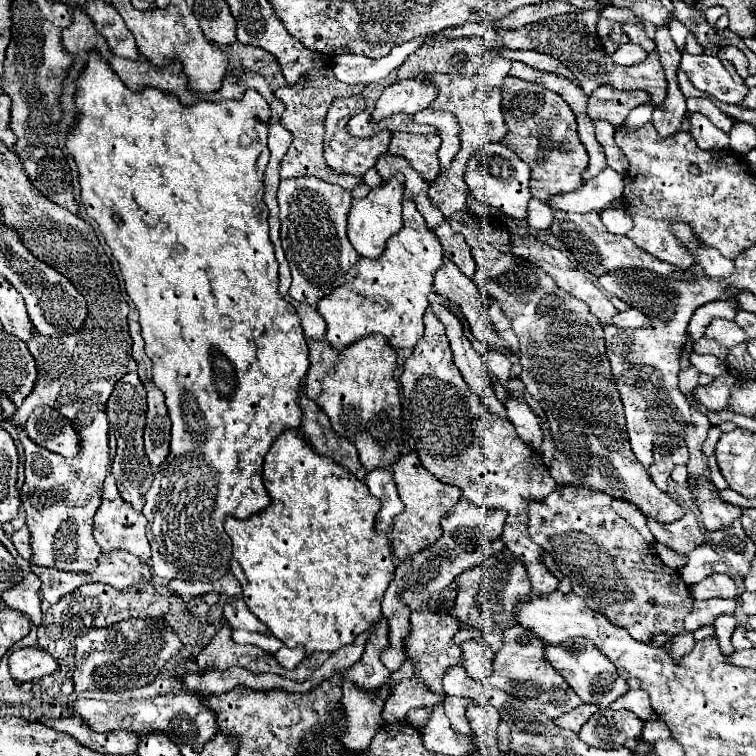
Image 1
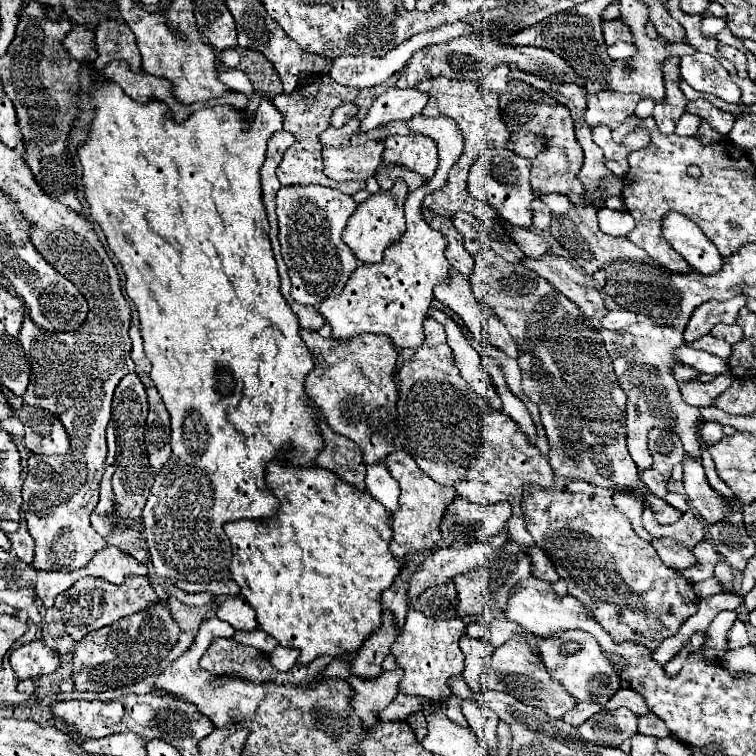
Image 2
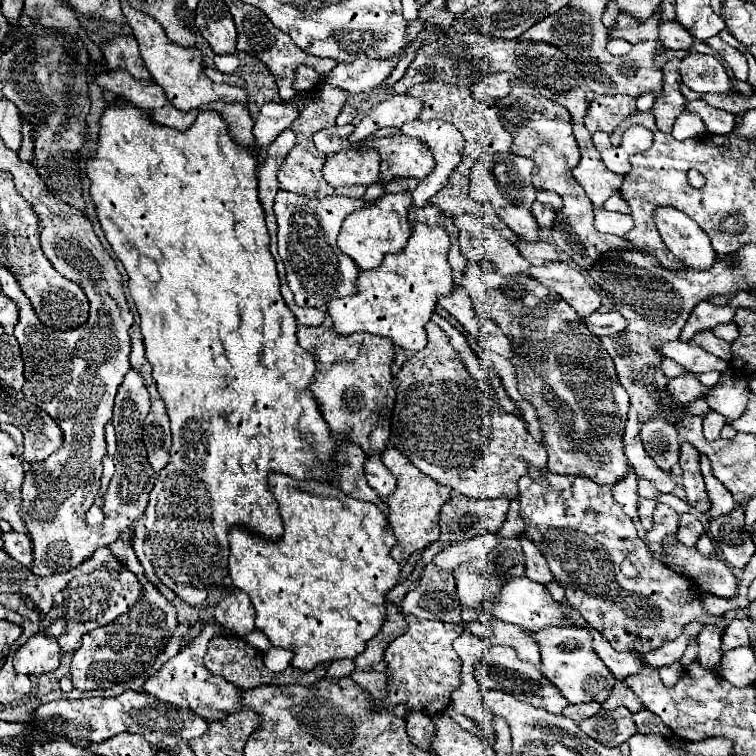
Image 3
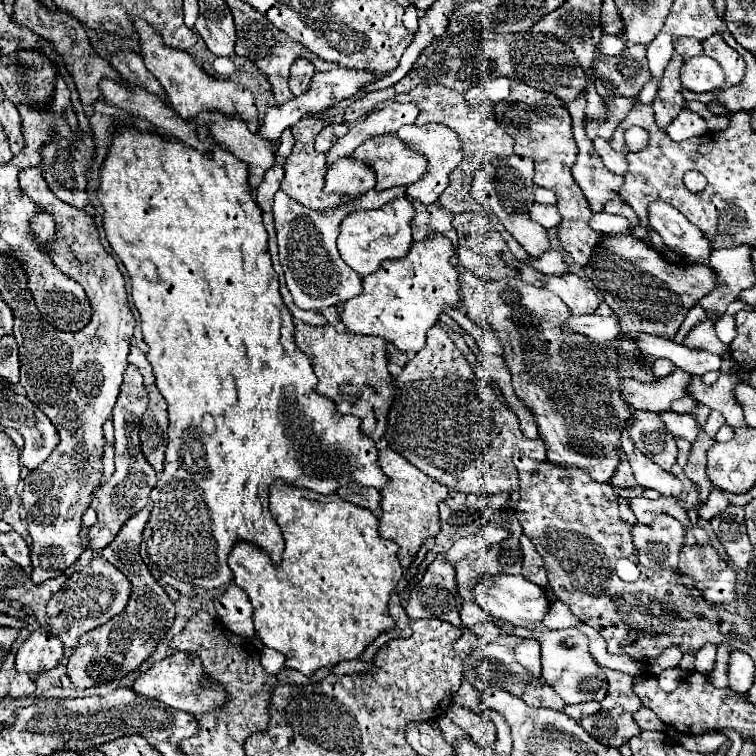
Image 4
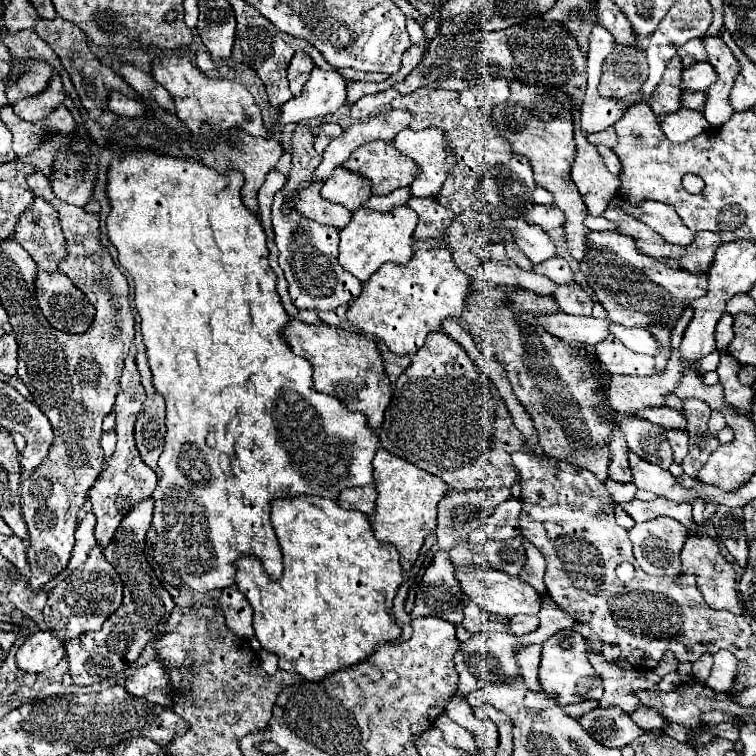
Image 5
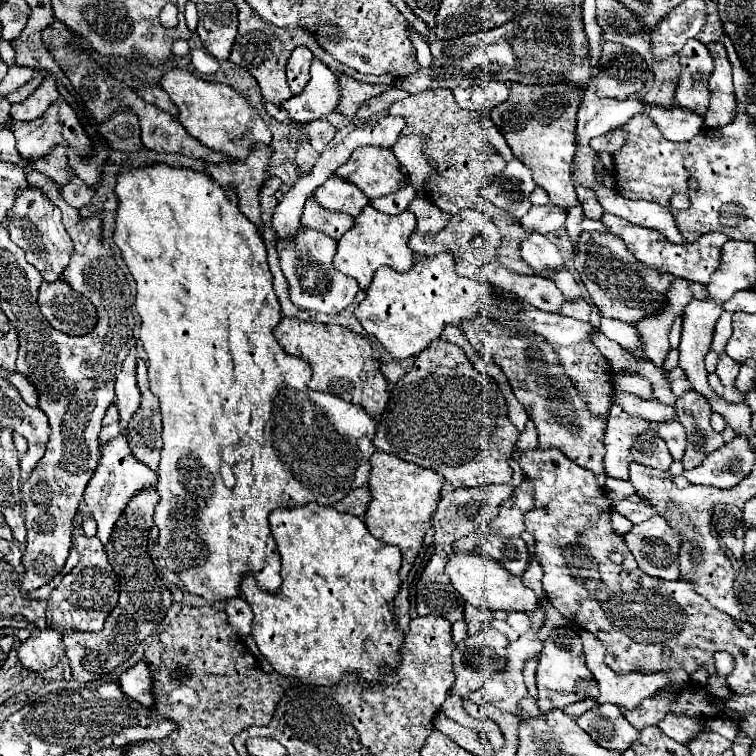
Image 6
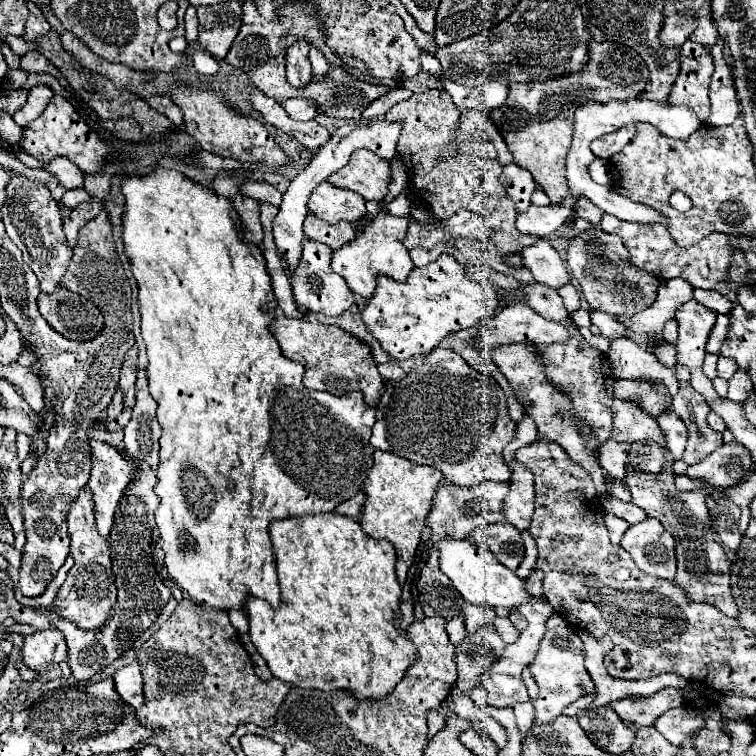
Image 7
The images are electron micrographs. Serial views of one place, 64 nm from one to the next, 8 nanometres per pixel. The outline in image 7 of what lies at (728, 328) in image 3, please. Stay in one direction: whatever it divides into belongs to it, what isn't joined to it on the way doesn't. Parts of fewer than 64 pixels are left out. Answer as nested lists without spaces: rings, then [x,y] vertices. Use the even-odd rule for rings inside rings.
[[[718,314],[716,322],[714,322],[714,328],[710,332],[710,338],[708,338],[708,344],[706,344],[706,352],[708,354],[718,354],[724,338],[726,338],[726,332],[728,330],[728,314]]]

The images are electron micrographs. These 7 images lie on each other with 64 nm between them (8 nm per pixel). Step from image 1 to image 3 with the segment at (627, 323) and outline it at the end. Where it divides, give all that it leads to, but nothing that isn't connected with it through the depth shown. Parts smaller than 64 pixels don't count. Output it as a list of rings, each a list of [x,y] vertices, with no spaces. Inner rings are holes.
[[[594,312],[590,314],[588,318],[582,318],[582,322],[588,326],[588,330],[592,334],[596,334],[598,338],[602,336],[614,336],[618,334],[620,330],[624,330],[626,326],[626,320],[622,318],[620,312],[608,312],[608,314],[600,314],[600,312]]]

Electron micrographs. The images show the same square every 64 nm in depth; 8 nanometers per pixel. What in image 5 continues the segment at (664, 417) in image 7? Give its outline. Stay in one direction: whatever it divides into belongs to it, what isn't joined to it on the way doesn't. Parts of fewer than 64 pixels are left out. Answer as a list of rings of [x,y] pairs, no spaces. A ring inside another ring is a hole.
[[[666,430],[666,438],[674,450],[674,462],[682,462],[688,452],[688,434],[686,430]]]

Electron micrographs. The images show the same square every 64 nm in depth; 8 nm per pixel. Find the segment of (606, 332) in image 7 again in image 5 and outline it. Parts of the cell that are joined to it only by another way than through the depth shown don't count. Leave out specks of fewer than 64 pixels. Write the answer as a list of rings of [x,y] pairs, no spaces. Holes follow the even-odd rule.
[[[610,322],[608,330],[610,330],[610,334],[612,334],[614,338],[618,338],[626,348],[630,348],[630,350],[634,350],[634,352],[654,356],[654,354],[660,350],[658,342],[656,342],[656,340],[652,338],[652,334],[646,332],[644,328],[626,328],[626,326],[620,326],[620,324]]]

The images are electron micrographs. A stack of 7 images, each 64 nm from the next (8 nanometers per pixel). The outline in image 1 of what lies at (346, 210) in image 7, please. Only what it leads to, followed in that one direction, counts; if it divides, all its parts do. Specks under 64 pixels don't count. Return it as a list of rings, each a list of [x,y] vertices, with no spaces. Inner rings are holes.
[[[359,94],[336,99],[336,102],[328,110],[328,116],[326,116],[326,140],[324,140],[324,162],[328,164],[330,170],[334,170],[334,174],[350,174],[350,176],[364,178],[366,170],[374,168],[376,160],[388,150],[392,136],[391,132],[381,131],[374,136],[366,138],[357,138],[348,134],[346,126],[350,118],[364,109],[365,101]]]

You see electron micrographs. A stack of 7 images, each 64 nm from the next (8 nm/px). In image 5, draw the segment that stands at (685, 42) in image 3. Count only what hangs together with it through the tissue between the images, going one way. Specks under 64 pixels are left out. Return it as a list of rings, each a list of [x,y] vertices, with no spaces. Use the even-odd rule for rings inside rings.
[[[700,38],[686,42],[684,48],[678,50],[678,56],[682,58],[682,64],[684,66],[692,66],[696,62],[708,62],[708,54],[706,54],[704,44],[702,44]]]

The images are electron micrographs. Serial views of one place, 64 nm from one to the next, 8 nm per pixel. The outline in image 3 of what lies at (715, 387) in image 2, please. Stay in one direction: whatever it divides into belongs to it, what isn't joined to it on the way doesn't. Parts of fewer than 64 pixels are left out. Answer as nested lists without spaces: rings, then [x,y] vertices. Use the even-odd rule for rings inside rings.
[[[686,372],[682,376],[676,376],[676,378],[670,378],[666,392],[668,394],[668,402],[678,402],[686,404],[690,400],[696,400],[696,398],[702,398],[702,394],[706,392],[708,388],[702,386],[696,378],[696,374],[692,372]]]

